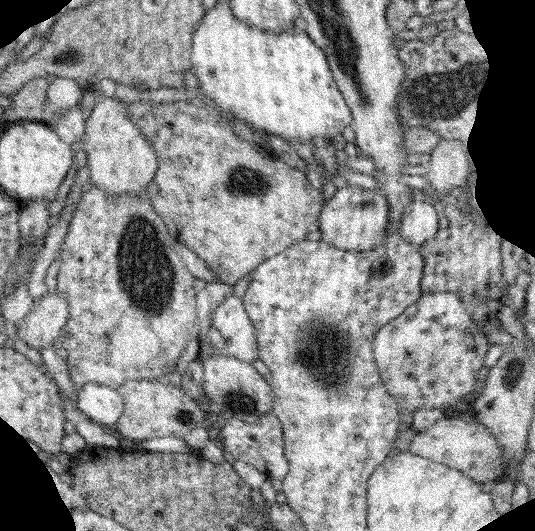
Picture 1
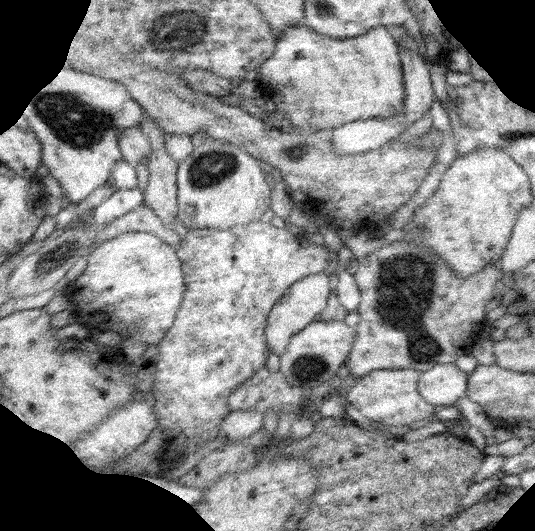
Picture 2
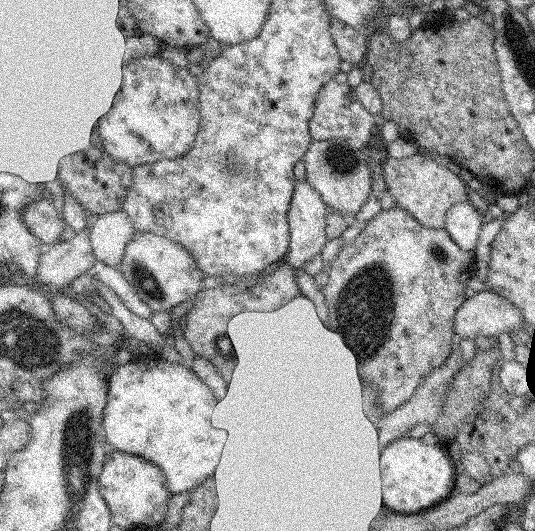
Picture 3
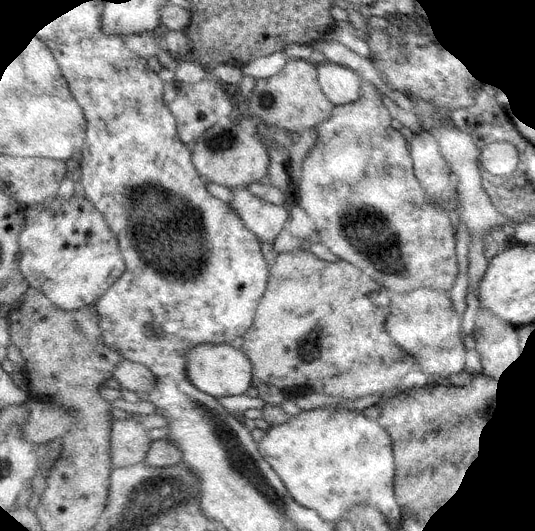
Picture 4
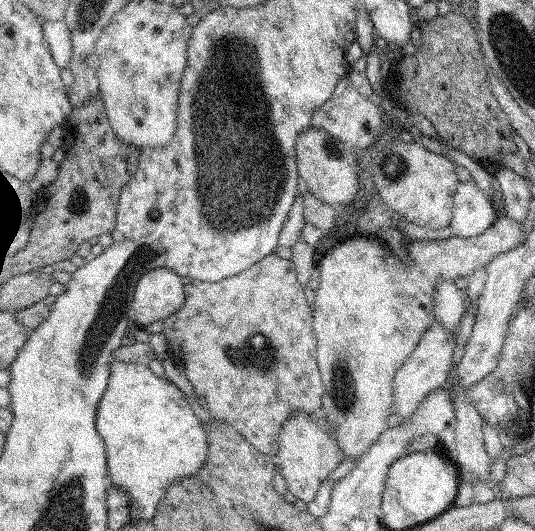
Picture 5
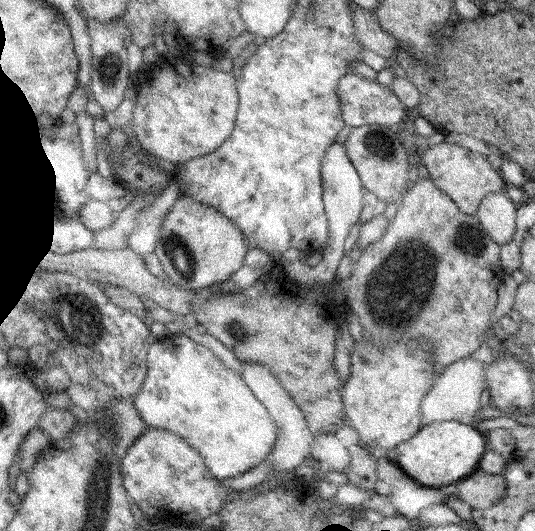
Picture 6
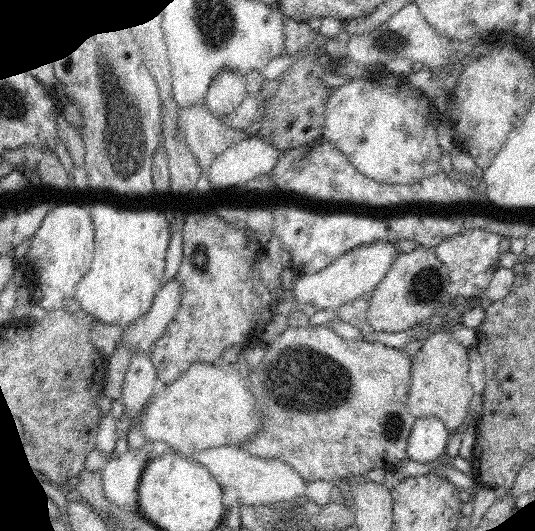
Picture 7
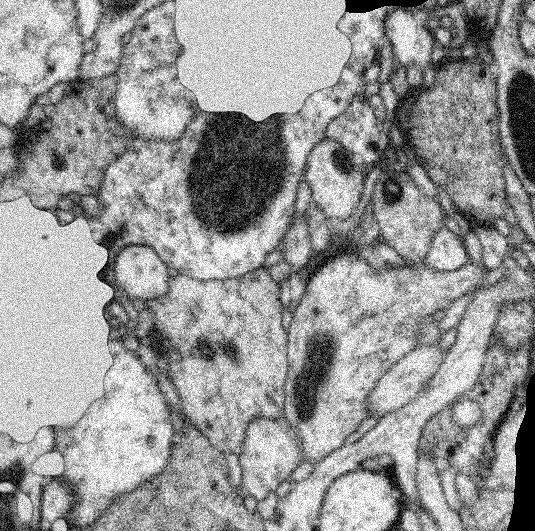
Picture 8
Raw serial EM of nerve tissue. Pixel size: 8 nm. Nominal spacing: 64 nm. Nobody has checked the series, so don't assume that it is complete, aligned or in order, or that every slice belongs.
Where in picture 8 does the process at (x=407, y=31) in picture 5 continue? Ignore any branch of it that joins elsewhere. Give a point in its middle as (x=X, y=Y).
(x=411, y=43)

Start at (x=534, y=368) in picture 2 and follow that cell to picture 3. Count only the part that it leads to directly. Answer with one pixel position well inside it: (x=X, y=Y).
(x=488, y=314)

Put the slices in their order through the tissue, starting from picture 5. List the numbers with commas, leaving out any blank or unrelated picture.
5, 8, 4, 1, 3, 7, 6, 2

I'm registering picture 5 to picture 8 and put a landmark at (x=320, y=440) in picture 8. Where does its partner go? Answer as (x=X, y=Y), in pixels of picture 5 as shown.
(x=368, y=424)

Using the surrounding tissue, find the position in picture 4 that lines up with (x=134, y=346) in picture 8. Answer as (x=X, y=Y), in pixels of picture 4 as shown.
(x=284, y=417)

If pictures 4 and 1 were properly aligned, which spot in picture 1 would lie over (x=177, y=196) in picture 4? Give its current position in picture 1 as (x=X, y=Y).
(x=302, y=380)

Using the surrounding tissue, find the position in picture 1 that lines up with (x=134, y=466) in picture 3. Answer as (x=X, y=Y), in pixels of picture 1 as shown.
(x=270, y=24)

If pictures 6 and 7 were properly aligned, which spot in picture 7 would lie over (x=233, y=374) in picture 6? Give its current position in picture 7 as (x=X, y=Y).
(x=167, y=267)

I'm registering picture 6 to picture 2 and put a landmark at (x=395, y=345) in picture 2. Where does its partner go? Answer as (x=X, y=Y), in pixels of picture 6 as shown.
(x=442, y=224)

